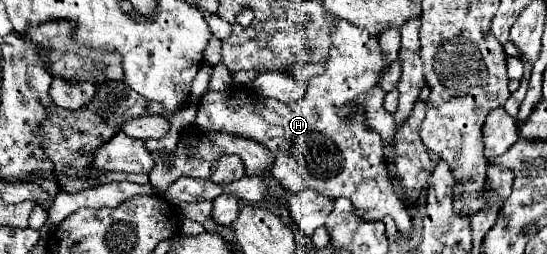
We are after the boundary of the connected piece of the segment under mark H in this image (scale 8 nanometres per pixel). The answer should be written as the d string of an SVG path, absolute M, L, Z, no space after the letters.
M338 19L330 25L330 55L322 63L324 73L312 77L308 81L308 91L302 99L296 103L280 103L276 99L266 99L260 93L246 89L242 85L232 85L226 91L208 91L202 99L202 105L198 107L196 125L202 131L226 131L236 137L250 137L252 141L258 141L260 145L268 147L274 155L274 163L270 173L282 183L284 189L288 189L292 195L300 193L302 189L316 189L324 193L328 199L340 199L346 197L354 205L354 213L364 221L380 221L384 215L392 215L402 235L410 235L410 215L406 211L406 205L400 203L396 193L392 193L392 185L388 185L388 169L384 161L384 143L382 137L372 131L366 125L366 113L362 109L356 109L348 113L346 117L336 115L342 105L348 105L350 101L356 101L360 93L370 91L378 83L378 73L382 69L382 51L378 45L378 37L372 37L366 29L352 25L350 21Z

